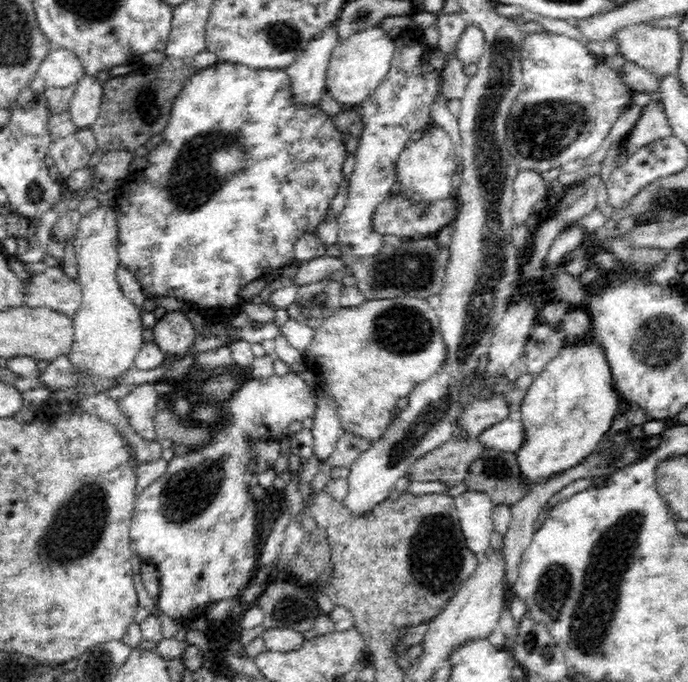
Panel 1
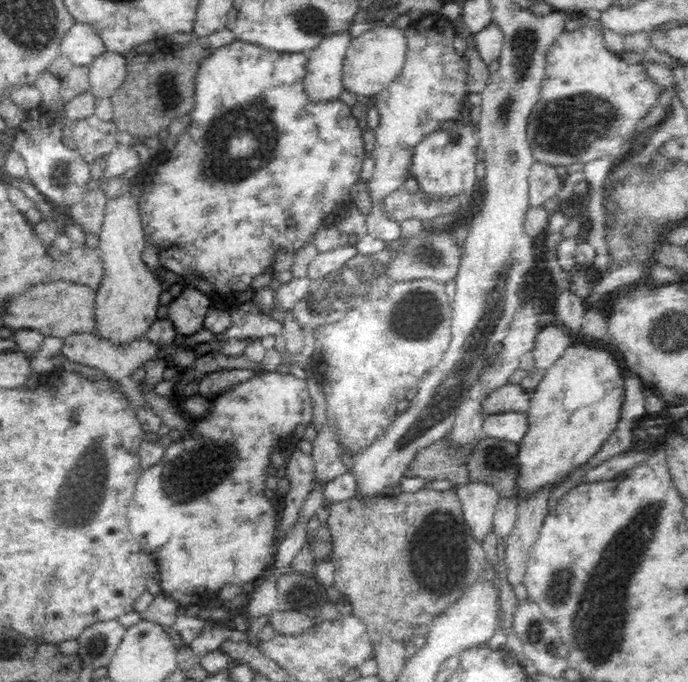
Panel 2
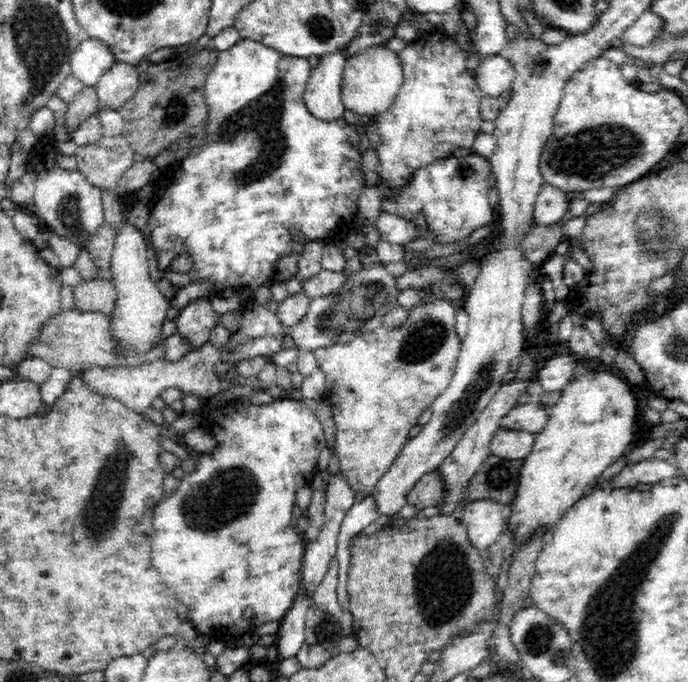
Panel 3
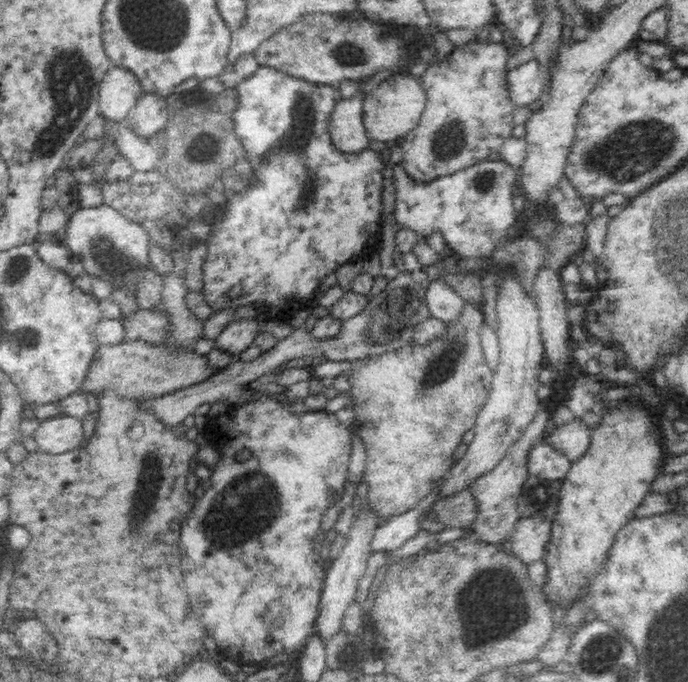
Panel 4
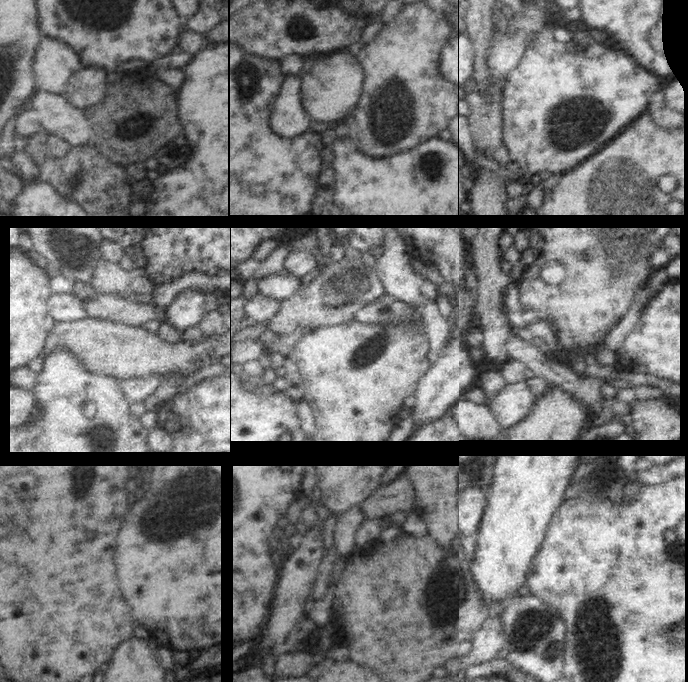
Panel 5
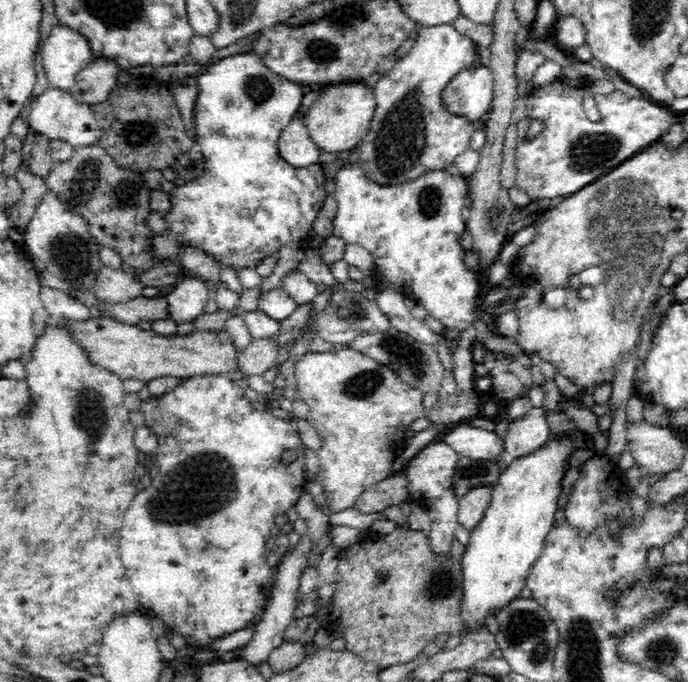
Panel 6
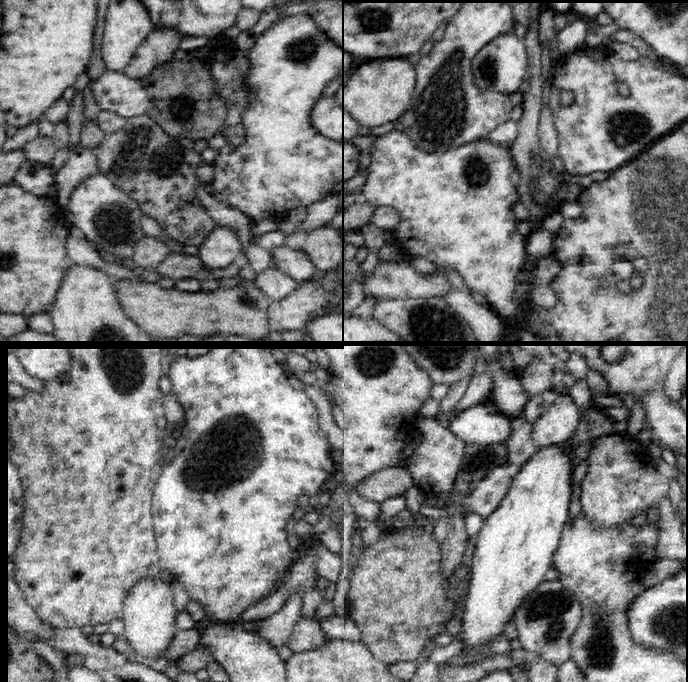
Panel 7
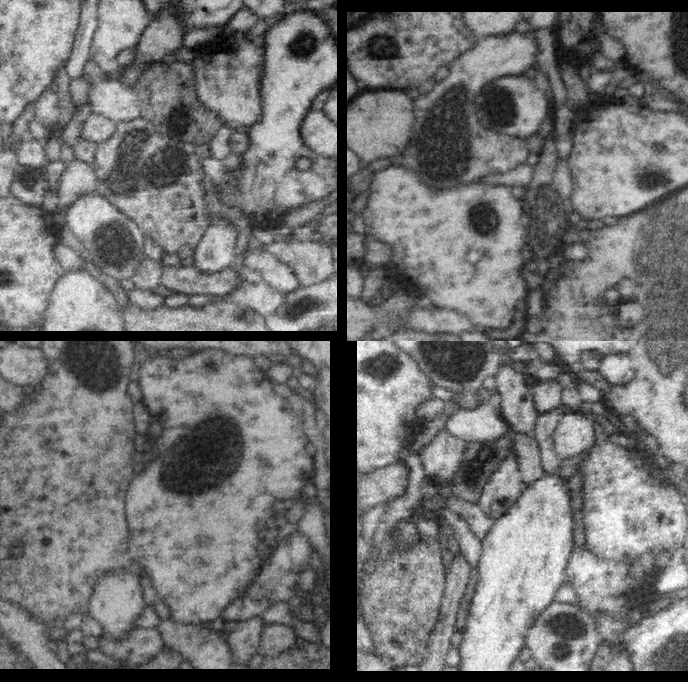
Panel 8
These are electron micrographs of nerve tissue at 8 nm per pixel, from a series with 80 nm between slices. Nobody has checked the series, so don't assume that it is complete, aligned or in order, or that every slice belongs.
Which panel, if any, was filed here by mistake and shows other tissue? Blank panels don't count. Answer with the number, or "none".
none

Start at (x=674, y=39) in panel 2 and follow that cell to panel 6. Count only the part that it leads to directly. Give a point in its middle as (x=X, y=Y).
(x=685, y=79)

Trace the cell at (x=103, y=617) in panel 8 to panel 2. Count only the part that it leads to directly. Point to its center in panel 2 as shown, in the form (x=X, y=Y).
(x=147, y=657)

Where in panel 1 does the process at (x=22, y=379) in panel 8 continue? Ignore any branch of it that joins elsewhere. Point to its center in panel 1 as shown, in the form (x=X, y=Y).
(x=0, y=400)

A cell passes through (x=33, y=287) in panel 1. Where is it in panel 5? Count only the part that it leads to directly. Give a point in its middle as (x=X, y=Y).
(x=115, y=309)

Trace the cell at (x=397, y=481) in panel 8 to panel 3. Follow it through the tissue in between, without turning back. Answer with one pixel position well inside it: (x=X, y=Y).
(x=428, y=491)

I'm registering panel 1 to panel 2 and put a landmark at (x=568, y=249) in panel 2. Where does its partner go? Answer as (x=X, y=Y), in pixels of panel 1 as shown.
(x=552, y=258)

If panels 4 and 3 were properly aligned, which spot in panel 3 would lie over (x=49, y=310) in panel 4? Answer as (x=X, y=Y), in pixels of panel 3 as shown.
(x=16, y=278)

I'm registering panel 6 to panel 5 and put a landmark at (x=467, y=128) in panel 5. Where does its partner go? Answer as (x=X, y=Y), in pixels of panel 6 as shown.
(x=474, y=157)

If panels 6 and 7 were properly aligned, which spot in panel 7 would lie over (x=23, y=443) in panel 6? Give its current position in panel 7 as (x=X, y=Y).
(x=62, y=406)

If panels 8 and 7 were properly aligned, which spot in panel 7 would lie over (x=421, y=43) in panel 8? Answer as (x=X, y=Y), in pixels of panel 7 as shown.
(x=418, y=12)

